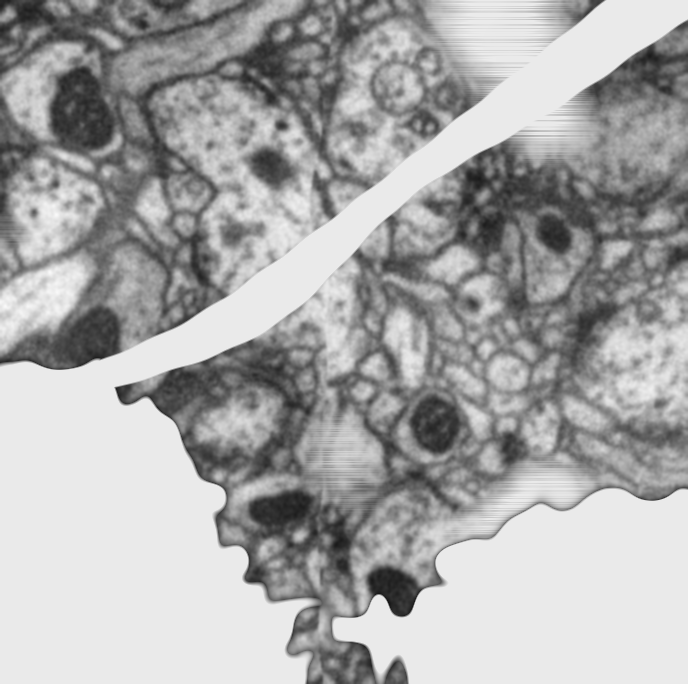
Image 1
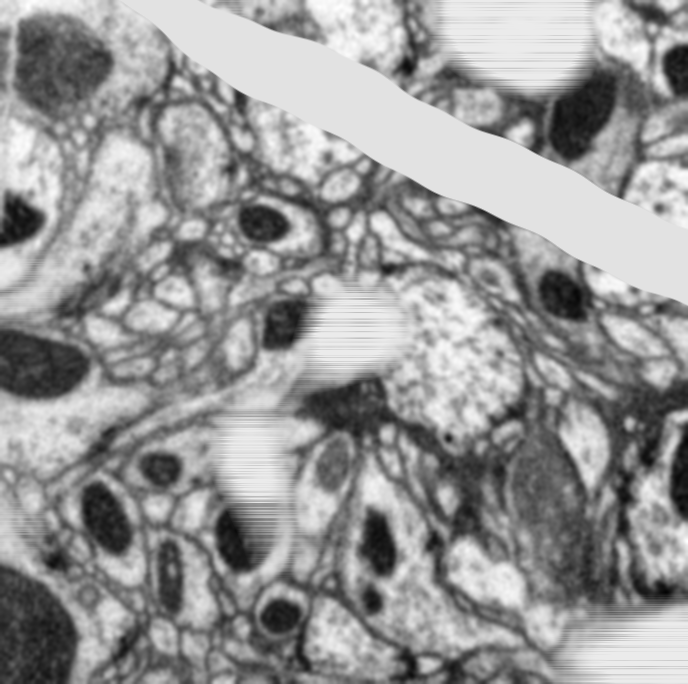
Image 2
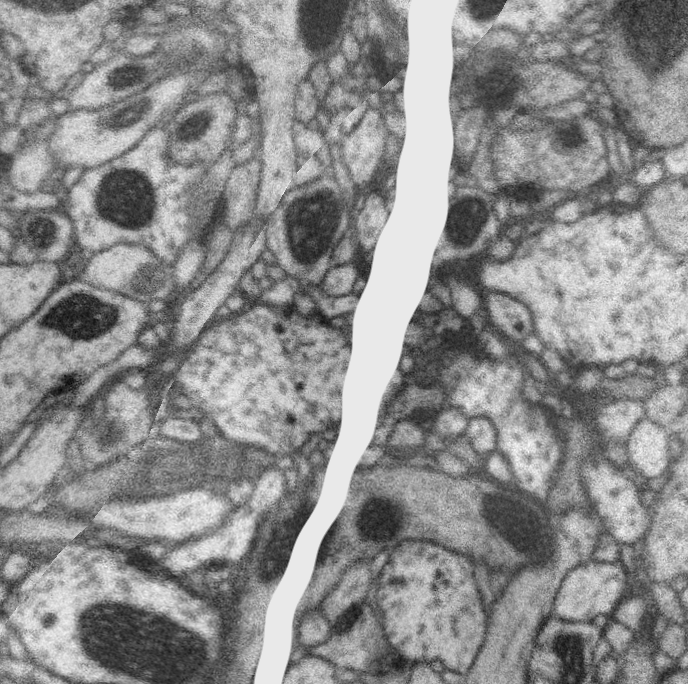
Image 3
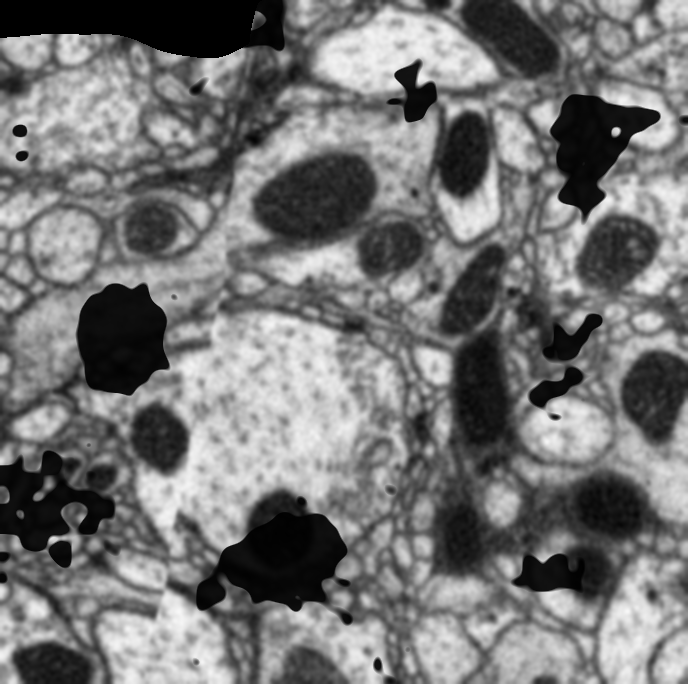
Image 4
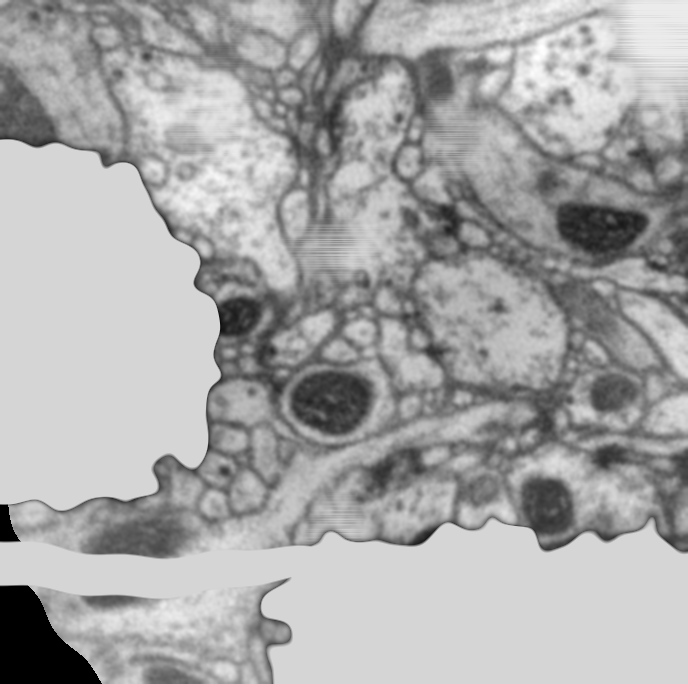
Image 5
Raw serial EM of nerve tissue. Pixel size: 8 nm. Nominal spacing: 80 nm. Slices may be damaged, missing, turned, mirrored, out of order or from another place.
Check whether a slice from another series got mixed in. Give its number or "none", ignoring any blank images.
4

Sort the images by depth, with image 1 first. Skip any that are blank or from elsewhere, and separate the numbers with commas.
1, 5, 3, 2

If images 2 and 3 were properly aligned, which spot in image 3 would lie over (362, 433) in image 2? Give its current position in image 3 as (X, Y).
(178, 306)

